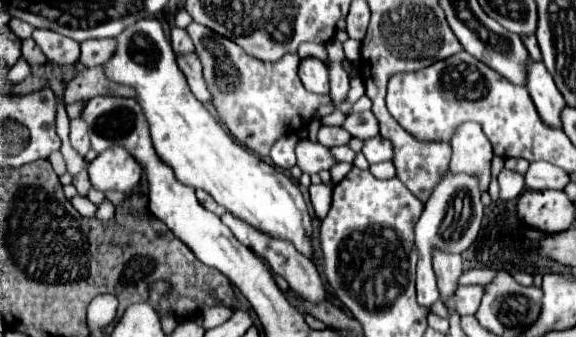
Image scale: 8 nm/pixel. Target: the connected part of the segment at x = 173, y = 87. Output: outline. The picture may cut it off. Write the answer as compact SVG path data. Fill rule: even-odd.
M142 19L124 29L116 37L116 51L102 65L102 71L106 79L136 89L136 101L150 127L154 149L158 157L174 169L180 183L204 189L232 215L248 221L252 227L288 239L300 253L312 257L312 219L300 189L280 169L240 145L224 125L196 101L158 19Z

